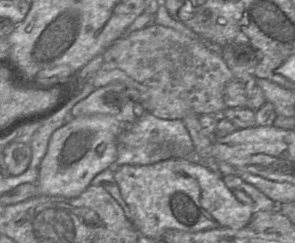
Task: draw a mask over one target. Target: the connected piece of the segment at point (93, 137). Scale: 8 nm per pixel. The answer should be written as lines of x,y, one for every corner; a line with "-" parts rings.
93,114
75,117
51,136
43,158
38,180
40,195
75,198
91,185
92,179
111,167
117,159
118,136
125,126
115,116

